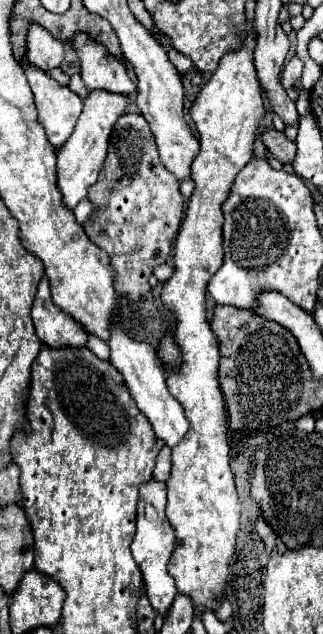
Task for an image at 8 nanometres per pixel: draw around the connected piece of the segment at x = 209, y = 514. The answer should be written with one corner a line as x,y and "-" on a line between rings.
246,22
244,34
240,34
240,48
234,52
226,52
220,58
220,64
212,78
202,86
196,100
190,106
190,116
194,120
194,126
198,130
200,140
200,152
192,162
192,182
194,192
190,196
186,214
182,218
180,232
176,236
174,244
174,274
164,284
160,300
166,310
170,310
176,318
176,328
172,332
172,338
180,350
180,364
170,366
162,364
164,374
168,378
168,390
170,394
182,404
186,418
190,422
190,430
182,438
180,444
172,448
172,470
166,480
166,492
168,492
168,504
166,504
166,516
170,524
176,528
176,548
168,564
170,576
174,576
176,588
182,594
188,594
198,606
214,608
214,596
222,594
228,582
228,564
234,554
234,542
236,534
240,532
238,518
240,518
240,504
234,488
234,474
230,470
230,446
226,436
226,410
224,410
224,398
218,388
218,342
214,332
210,330
208,318
206,318
206,284
212,278
212,274
222,266
224,252
222,252
222,204
226,202
226,196
230,194
230,188
234,184
236,174
240,168
254,158
254,142
260,134
262,120
266,116
266,108
262,102
262,84
258,84
258,74
254,68
254,44
256,44
256,32
252,22

